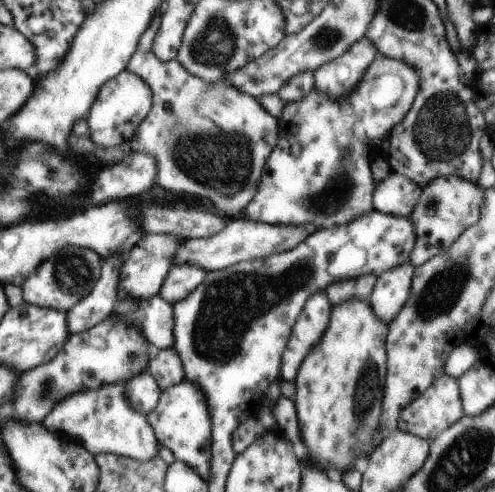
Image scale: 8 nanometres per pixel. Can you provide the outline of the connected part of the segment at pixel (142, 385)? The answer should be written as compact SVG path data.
M150 372L136 375L125 384L127 400L131 406L147 416L158 404L161 388Z

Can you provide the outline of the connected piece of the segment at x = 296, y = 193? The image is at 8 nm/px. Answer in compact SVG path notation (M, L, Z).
M382 57L372 61L364 71L359 86L356 85L344 95L343 100L334 100L314 88L303 99L286 103L278 122L282 120L288 142L280 142L278 138L259 178L255 198L248 203L246 210L238 218L278 227L303 227L310 235L320 229L347 225L357 217L374 210L373 192L376 182L371 173L372 150L404 120L412 108L418 89L419 76L409 64Z

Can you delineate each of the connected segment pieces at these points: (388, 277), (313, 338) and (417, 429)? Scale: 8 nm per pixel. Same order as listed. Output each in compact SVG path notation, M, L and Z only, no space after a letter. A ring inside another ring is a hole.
M406 263L377 276L372 294L368 300L374 314L388 325L402 310L411 295L415 267Z
M322 291L312 296L303 310L282 355L280 379L286 382L295 380L305 357L323 339L329 325L332 304Z
M443 374L436 378L436 380L418 398L415 398L404 408L404 410L401 410L396 428L431 442L455 422L458 422L464 415L458 382Z

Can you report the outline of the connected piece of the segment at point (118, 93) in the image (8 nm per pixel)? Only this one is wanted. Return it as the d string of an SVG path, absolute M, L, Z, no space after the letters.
M121 72L120 76L108 80L104 88L100 88L100 100L92 104L92 112L88 114L88 128L92 140L99 146L108 148L130 142L134 136L134 128L138 128L152 108L153 94L142 78L130 72Z

